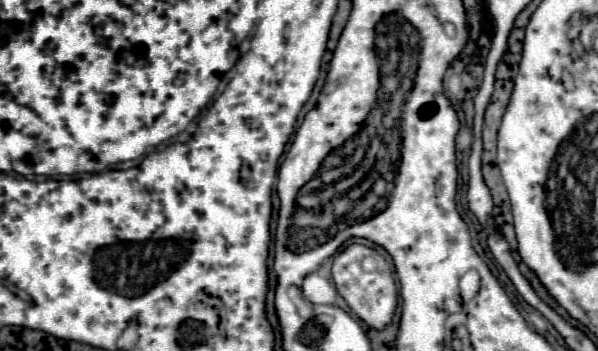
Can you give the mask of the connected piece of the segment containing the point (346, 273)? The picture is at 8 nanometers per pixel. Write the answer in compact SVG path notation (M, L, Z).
M360 243L348 245L332 263L332 279L350 309L372 329L384 329L392 321L392 315L398 305L398 291L390 265L378 251Z

